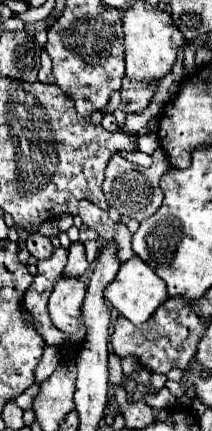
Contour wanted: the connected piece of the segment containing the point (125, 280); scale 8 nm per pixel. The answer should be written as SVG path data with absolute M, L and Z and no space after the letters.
M132 256L120 266L114 282L104 290L104 298L118 310L120 316L128 318L134 324L144 324L154 314L154 310L168 298L168 294L166 284L154 274L154 270L150 270L138 256Z

